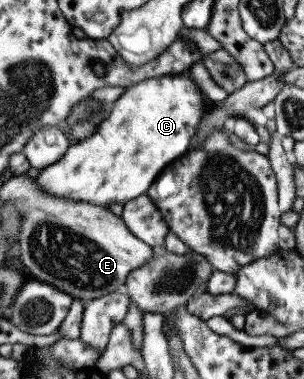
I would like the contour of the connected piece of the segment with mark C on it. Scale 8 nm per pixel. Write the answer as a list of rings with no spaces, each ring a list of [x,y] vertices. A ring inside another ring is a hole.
[[[174,73],[160,77],[146,78],[140,82],[134,82],[134,84],[131,83],[130,86],[124,87],[124,92],[112,103],[108,117],[104,117],[104,121],[98,125],[98,129],[94,131],[92,136],[86,137],[83,141],[72,143],[60,160],[40,170],[39,175],[34,178],[35,183],[37,183],[44,192],[48,192],[48,194],[65,197],[65,199],[69,199],[69,201],[86,201],[87,203],[92,203],[93,205],[98,205],[103,208],[114,203],[123,205],[128,201],[134,200],[135,197],[141,196],[148,190],[148,187],[155,181],[155,178],[162,172],[162,169],[164,169],[166,165],[169,165],[174,159],[183,156],[189,149],[189,146],[192,144],[194,131],[196,131],[196,127],[198,127],[198,123],[200,123],[200,119],[202,118],[200,117],[200,113],[205,113],[211,106],[211,103],[202,93],[202,90],[194,83],[194,80],[186,78],[184,74]]]

